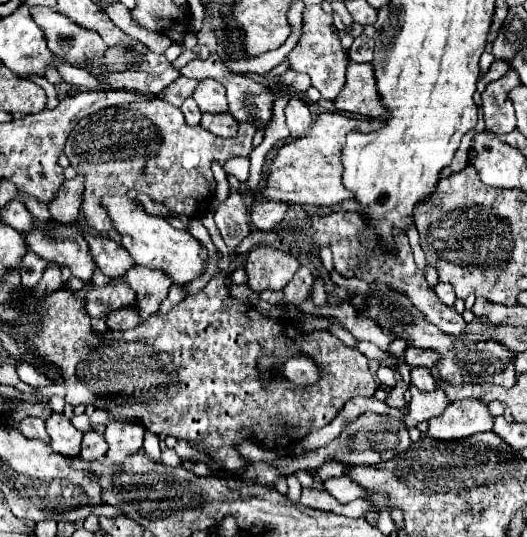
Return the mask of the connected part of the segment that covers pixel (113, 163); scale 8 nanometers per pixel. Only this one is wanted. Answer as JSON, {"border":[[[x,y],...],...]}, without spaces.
{"border":[[[153,99],[153,101],[135,101],[119,107],[107,107],[99,113],[93,113],[77,123],[73,133],[67,139],[65,145],[65,155],[71,161],[71,167],[77,171],[77,175],[85,177],[85,193],[83,193],[83,215],[85,221],[95,229],[95,231],[109,231],[111,221],[107,213],[101,209],[99,201],[103,195],[125,195],[127,191],[143,191],[149,193],[155,201],[163,203],[167,209],[171,209],[179,217],[189,217],[189,219],[201,219],[211,205],[211,195],[215,193],[215,179],[211,175],[211,161],[217,159],[225,163],[231,157],[245,157],[253,151],[251,139],[255,133],[255,125],[249,123],[239,123],[239,131],[233,139],[223,139],[217,137],[205,129],[189,127],[185,123],[185,117],[179,107],[169,105],[163,99]]]}

